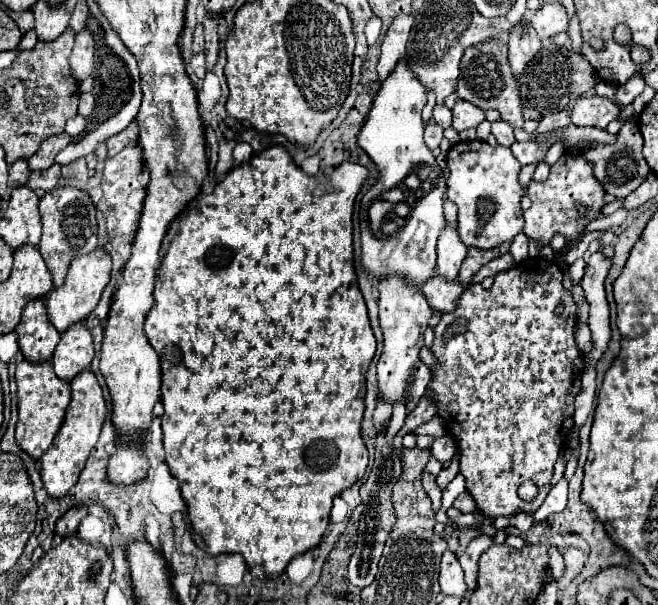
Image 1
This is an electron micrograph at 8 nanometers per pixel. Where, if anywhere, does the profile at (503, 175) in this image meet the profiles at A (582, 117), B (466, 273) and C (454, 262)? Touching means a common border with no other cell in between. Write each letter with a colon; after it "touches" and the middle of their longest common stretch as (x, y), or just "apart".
A: apart
B: touches (488, 248)
C: touches (460, 237)

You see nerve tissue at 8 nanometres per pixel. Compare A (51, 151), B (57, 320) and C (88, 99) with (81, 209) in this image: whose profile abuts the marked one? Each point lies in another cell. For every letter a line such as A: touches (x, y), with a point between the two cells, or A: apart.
A: apart
B: touches (70, 264)
C: apart

